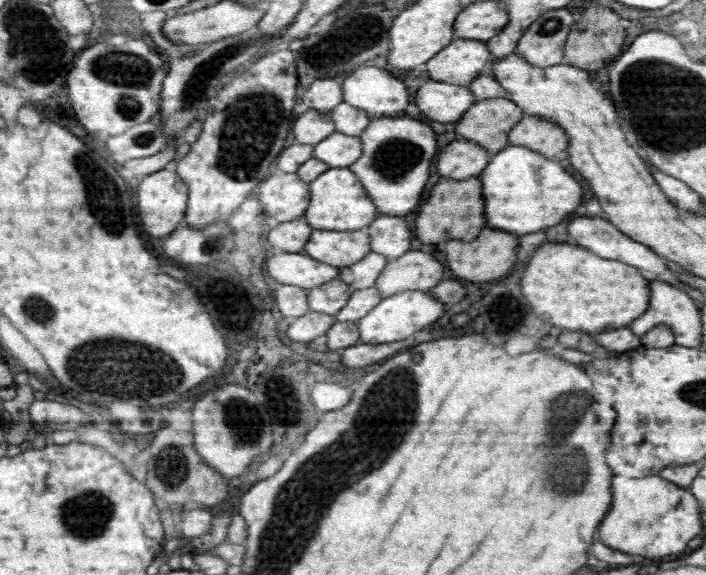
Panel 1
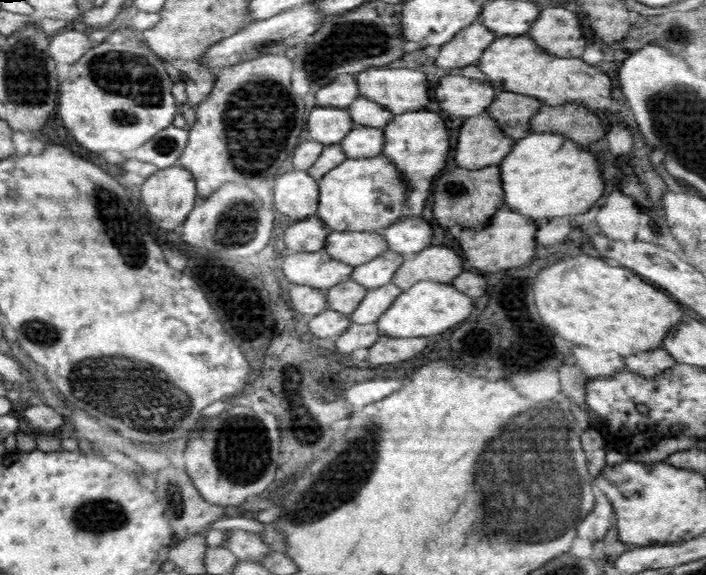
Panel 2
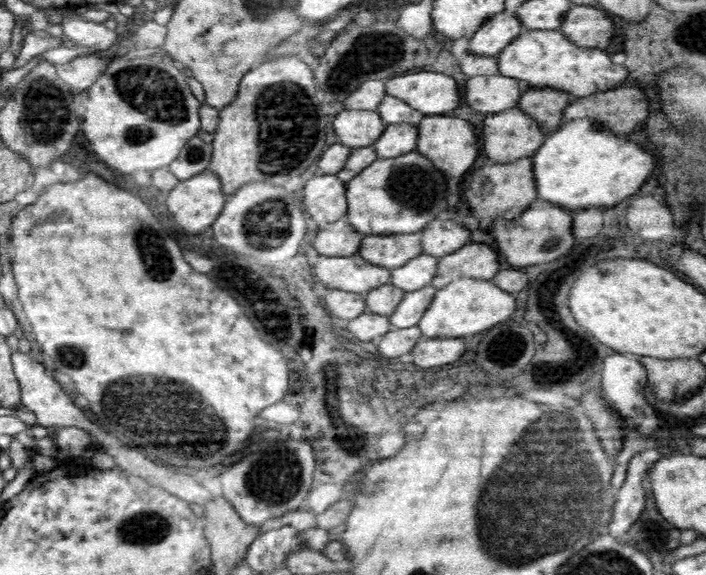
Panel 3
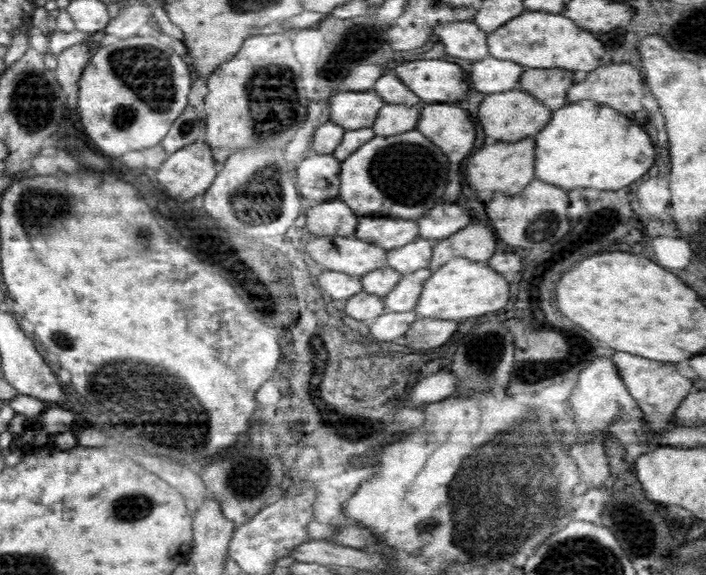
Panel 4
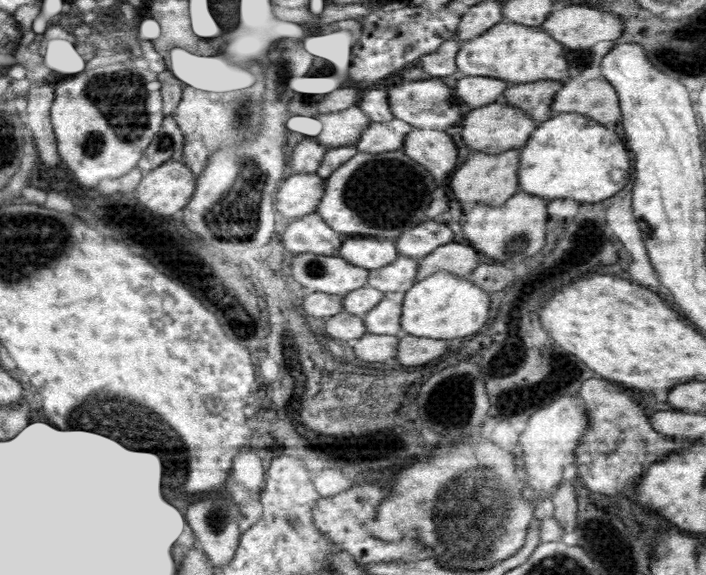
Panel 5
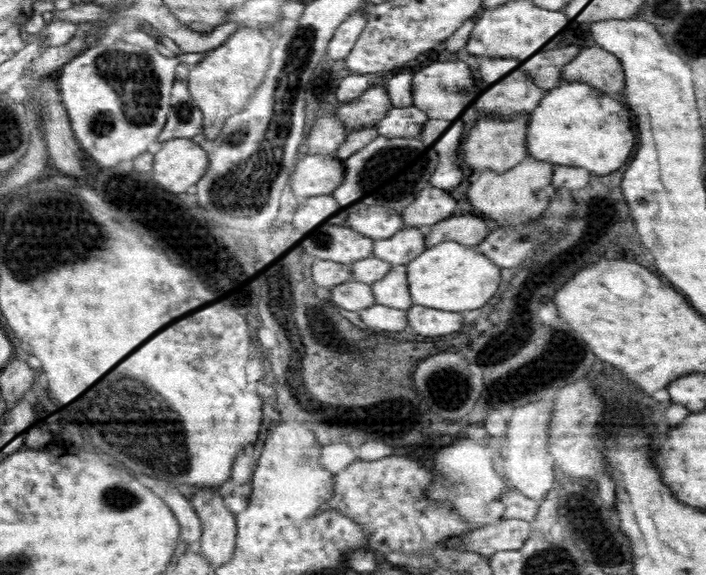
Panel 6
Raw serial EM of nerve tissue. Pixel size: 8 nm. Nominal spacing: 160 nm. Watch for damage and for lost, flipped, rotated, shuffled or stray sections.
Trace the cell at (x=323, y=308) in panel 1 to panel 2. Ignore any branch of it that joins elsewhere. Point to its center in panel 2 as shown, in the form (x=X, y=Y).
(x=346, y=297)

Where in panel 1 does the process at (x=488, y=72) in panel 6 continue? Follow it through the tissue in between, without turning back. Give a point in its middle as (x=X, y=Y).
(x=446, y=103)

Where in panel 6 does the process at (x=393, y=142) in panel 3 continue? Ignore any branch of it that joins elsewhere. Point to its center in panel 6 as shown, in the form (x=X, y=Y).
(x=398, y=123)

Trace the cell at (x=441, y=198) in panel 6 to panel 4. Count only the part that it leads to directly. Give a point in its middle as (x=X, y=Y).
(x=442, y=221)

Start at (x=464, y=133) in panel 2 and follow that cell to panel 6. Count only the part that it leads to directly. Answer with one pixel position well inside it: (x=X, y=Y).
(x=507, y=93)

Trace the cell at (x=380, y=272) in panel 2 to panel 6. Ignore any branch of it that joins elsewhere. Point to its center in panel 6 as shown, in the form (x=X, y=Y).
(x=403, y=248)

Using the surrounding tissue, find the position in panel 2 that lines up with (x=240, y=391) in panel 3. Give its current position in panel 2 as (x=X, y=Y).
(x=208, y=380)

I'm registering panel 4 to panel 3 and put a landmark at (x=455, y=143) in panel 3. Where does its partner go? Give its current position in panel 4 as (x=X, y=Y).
(x=446, y=131)

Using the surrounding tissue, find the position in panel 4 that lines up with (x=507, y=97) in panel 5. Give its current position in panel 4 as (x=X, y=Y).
(x=535, y=76)

